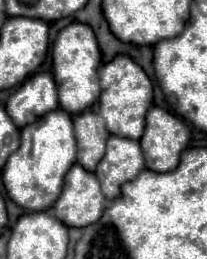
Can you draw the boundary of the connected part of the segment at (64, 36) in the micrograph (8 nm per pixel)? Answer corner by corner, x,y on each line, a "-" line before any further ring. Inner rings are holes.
72,22
64,30
58,32
52,48
54,58
54,80
58,86
58,100
60,108
68,110
68,114
80,114
84,108
90,108
100,96
100,80
98,80
98,66
100,66
100,48
96,36
88,24

